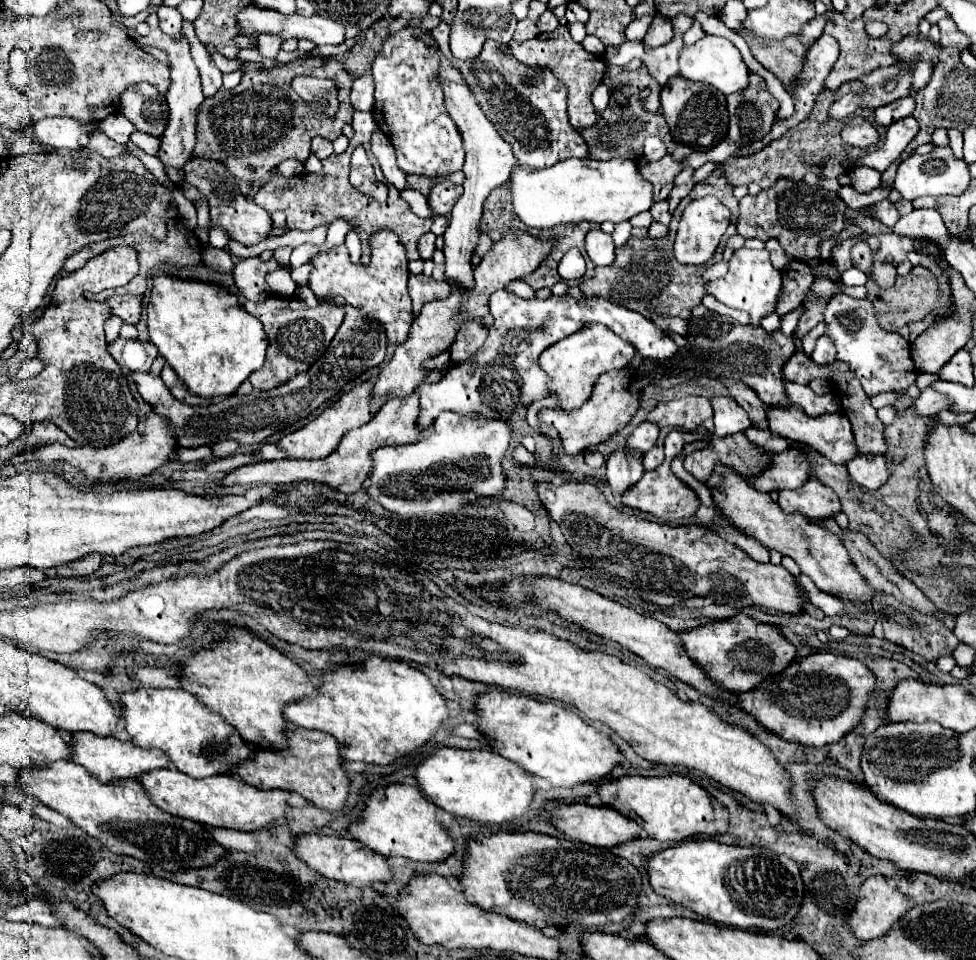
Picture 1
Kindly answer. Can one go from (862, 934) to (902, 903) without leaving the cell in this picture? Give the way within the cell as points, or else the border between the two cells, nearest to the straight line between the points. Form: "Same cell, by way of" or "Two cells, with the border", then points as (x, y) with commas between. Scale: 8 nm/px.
Same cell, by way of (879, 918)

